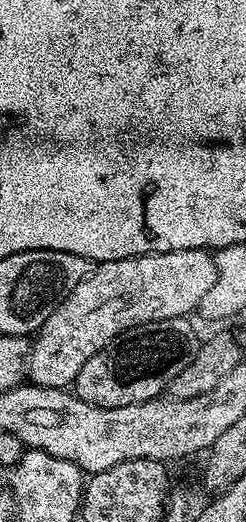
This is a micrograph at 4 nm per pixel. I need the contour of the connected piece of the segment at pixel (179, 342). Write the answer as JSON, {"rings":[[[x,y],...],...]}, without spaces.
{"rings":[[[187,317],[161,319],[120,333],[107,344],[106,349],[97,351],[97,355],[93,355],[93,359],[89,359],[89,363],[85,363],[85,367],[81,367],[81,371],[73,382],[75,396],[93,407],[105,407],[106,409],[136,405],[142,401],[152,401],[154,397],[160,396],[170,386],[171,381],[177,379],[177,375],[181,375],[181,371],[185,371],[185,367],[189,367],[189,363],[193,363],[199,350],[201,337],[195,334],[195,329],[189,322]]]}

